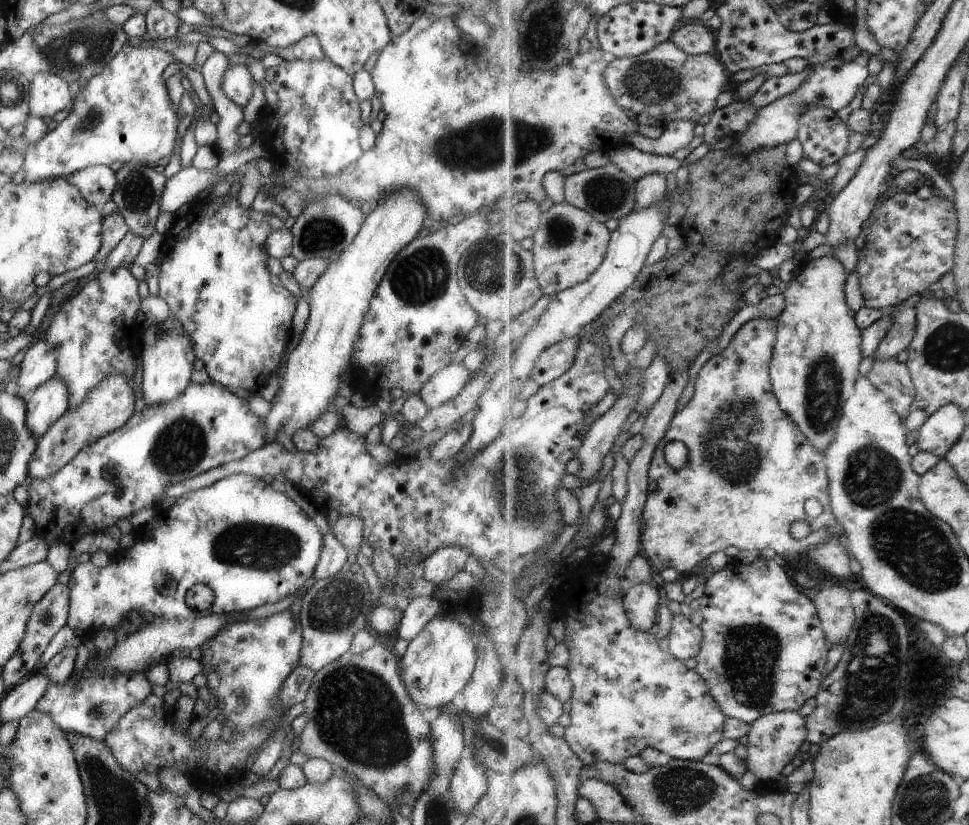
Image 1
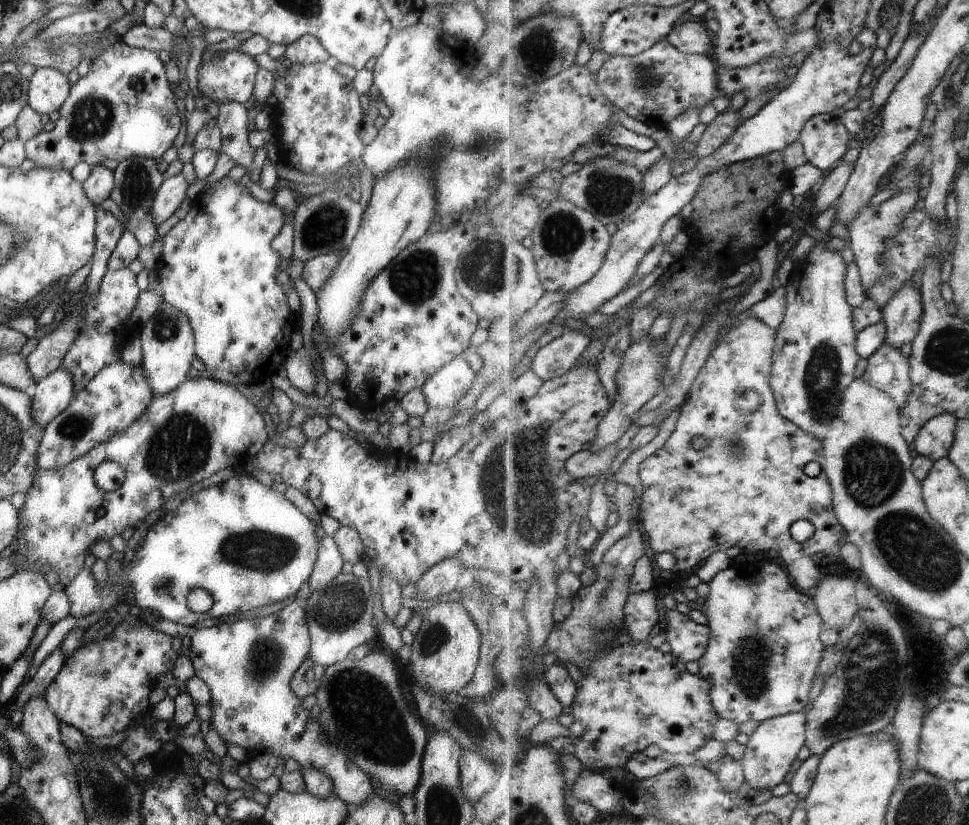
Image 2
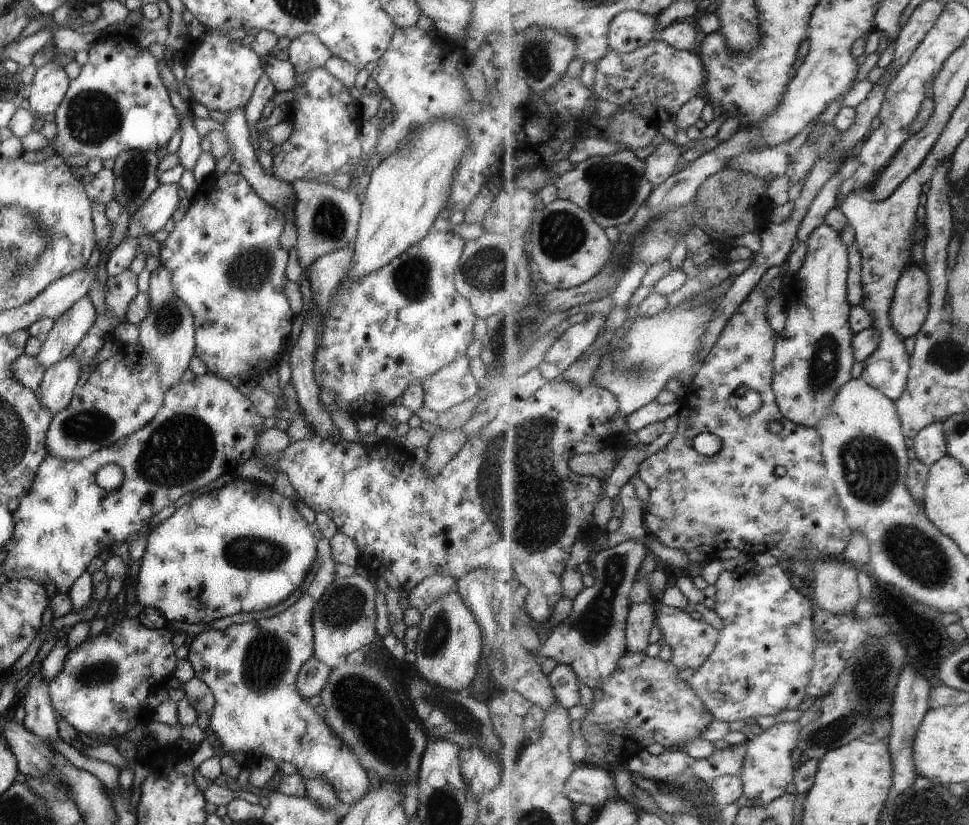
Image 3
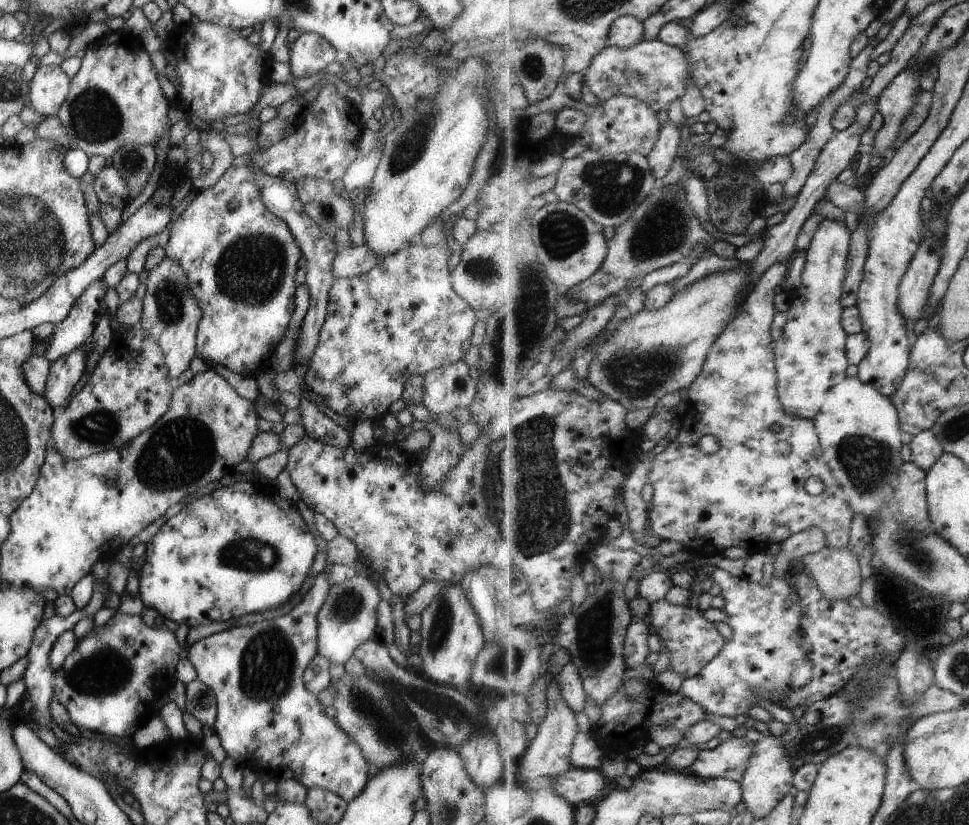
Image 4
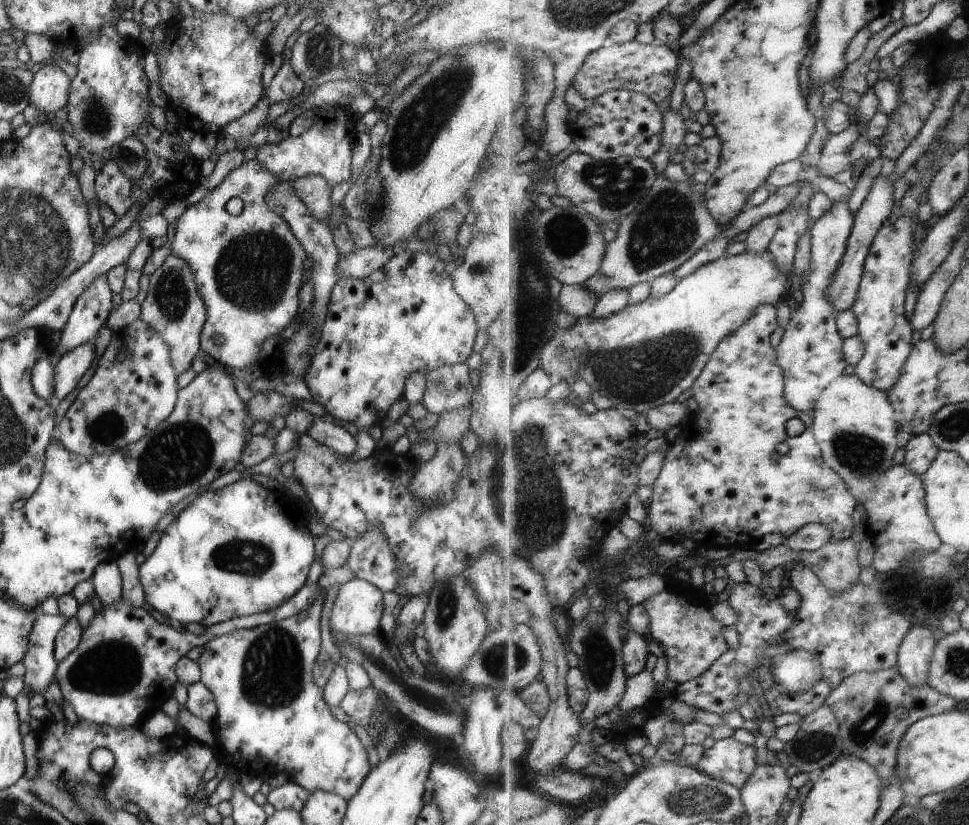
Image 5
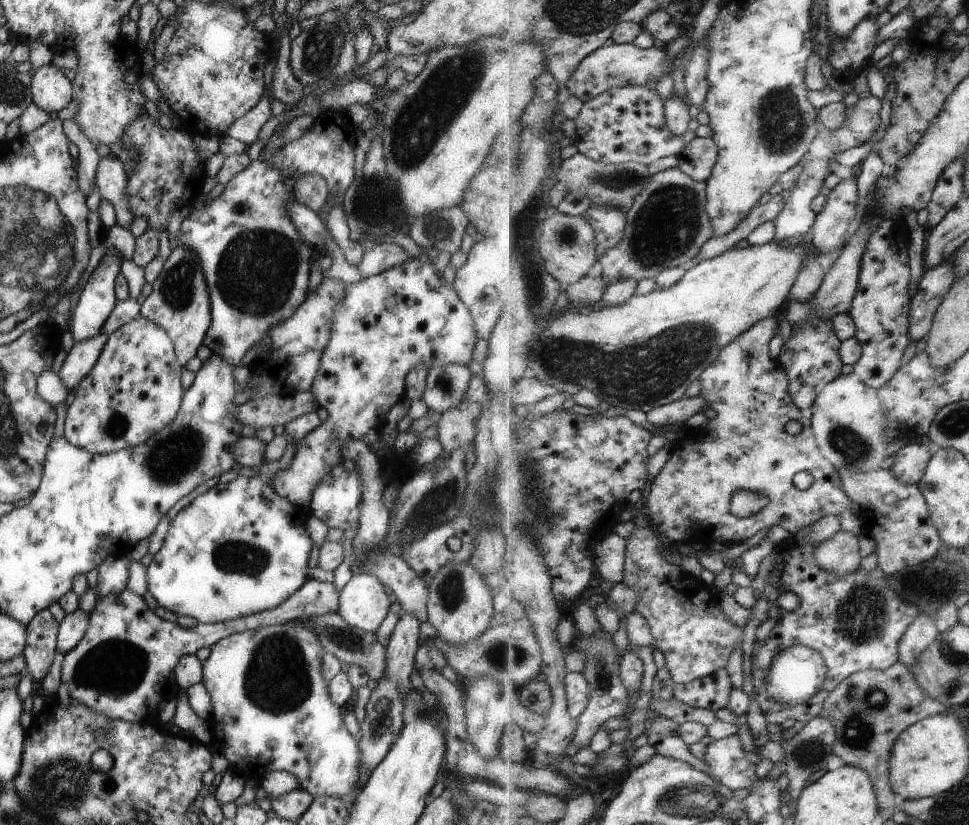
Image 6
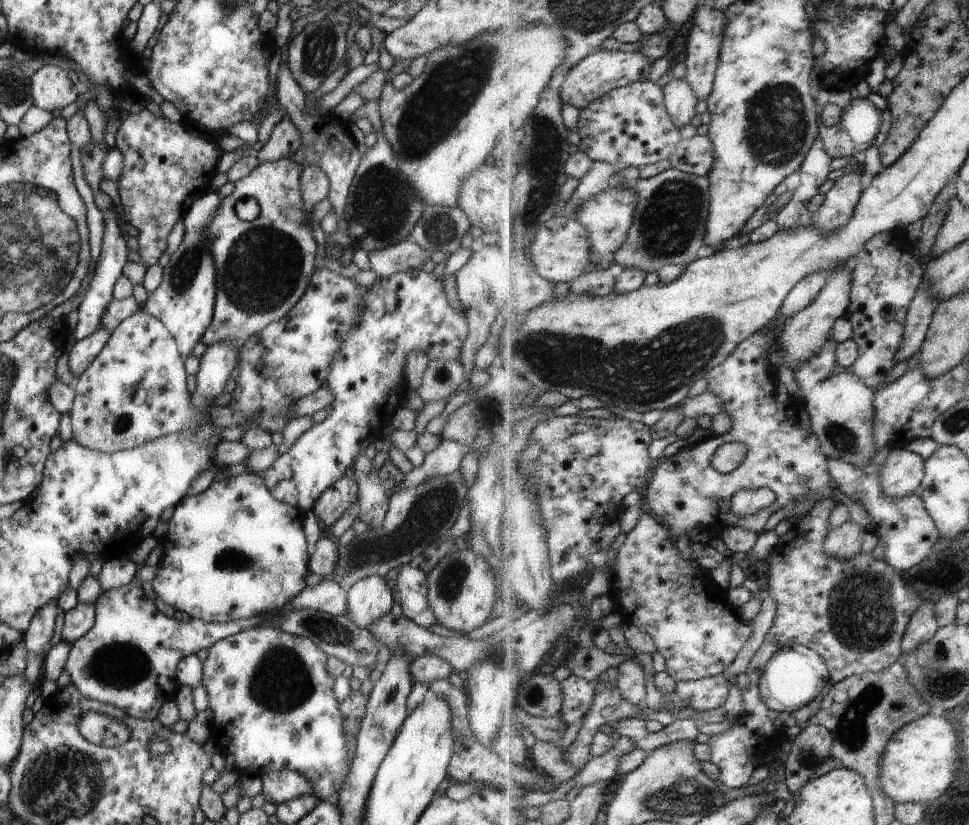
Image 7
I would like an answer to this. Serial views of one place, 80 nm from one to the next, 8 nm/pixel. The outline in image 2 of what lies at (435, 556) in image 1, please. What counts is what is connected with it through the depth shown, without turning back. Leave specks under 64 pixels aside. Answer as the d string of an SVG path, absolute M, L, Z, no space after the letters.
M443 560L429 568L415 583L417 599L421 602L435 600L455 589L457 581L465 575L465 568L456 561Z

